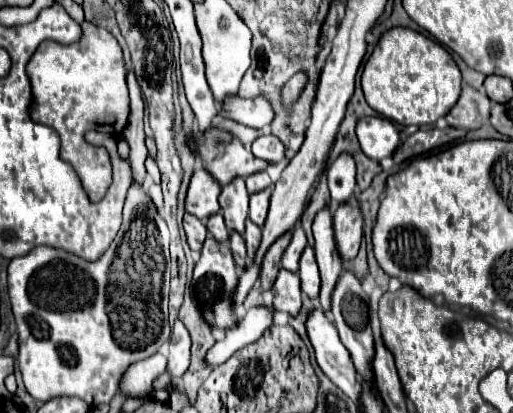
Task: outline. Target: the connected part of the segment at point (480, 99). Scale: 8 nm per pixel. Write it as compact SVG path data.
M464 86L458 102L444 118L454 128L474 130L474 128L480 128L490 118L490 106L492 102L488 94L482 94L472 86Z

